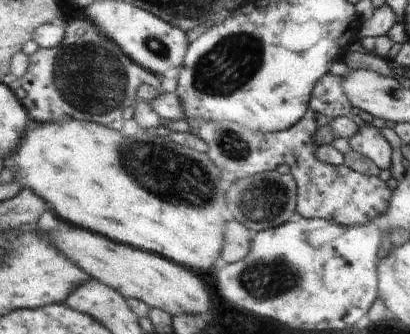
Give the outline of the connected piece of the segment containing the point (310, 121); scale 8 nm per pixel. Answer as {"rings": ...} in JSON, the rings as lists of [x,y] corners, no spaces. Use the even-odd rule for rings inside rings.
{"rings":[[[329,72],[312,88],[311,98],[304,117],[293,126],[280,132],[260,132],[244,129],[236,122],[206,121],[202,118],[185,118],[189,132],[208,146],[205,154],[223,172],[235,173],[240,178],[275,169],[281,163],[290,165],[297,185],[296,213],[302,218],[334,220],[343,226],[362,226],[380,216],[389,208],[393,191],[378,176],[367,176],[344,164],[325,164],[316,157],[314,135],[318,128],[316,115],[339,118],[347,114],[353,105],[341,88],[341,77]]]}

